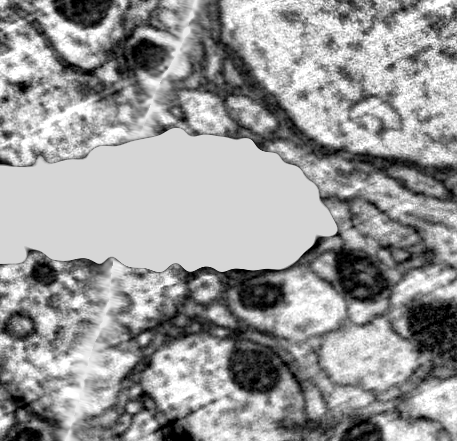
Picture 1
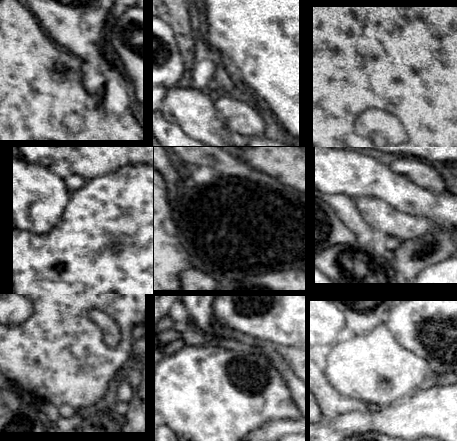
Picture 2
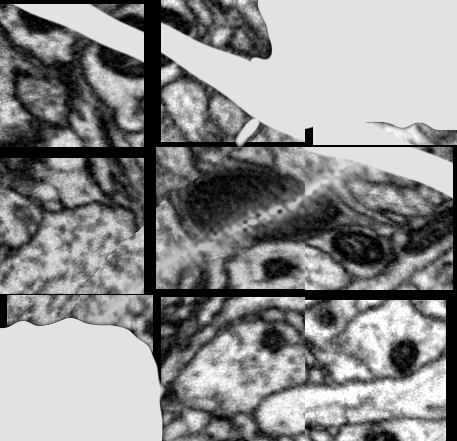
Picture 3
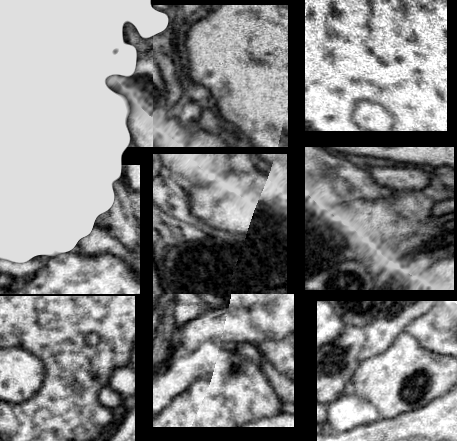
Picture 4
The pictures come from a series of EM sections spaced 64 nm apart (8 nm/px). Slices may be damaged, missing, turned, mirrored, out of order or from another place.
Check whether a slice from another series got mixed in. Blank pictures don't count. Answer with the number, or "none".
none

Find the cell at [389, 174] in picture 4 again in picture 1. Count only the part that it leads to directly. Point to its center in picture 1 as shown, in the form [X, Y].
[424, 185]

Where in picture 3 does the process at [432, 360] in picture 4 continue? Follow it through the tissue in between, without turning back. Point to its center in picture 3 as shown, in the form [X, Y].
[393, 341]

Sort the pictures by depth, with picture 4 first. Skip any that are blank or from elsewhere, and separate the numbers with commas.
4, 3, 2, 1

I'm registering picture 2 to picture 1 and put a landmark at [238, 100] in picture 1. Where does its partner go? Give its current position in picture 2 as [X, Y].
[230, 105]

